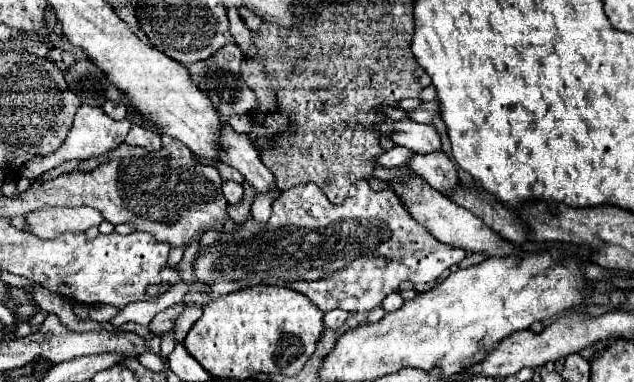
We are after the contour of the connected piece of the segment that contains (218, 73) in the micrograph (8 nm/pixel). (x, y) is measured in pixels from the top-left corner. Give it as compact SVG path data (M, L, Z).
M227 44L217 52L217 56L211 56L207 60L187 66L189 76L193 76L193 84L197 84L197 88L201 88L201 92L209 94L209 100L213 100L213 108L217 108L217 114L223 120L229 120L229 116L233 116L233 114L249 114L257 108L255 92L241 78L241 70L239 70L241 60L243 60L243 54L241 54L239 46Z

